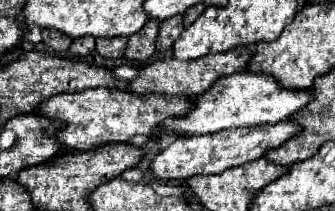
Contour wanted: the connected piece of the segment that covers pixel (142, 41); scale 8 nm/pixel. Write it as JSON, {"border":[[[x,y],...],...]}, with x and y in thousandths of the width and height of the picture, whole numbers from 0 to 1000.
{"border":[[[442,95],[436,123],[424,142],[412,142],[406,161],[394,161],[382,180],[382,218],[376,218],[376,275],[382,284],[442,284],[460,246],[466,246],[466,171],[472,171],[472,95]]]}

